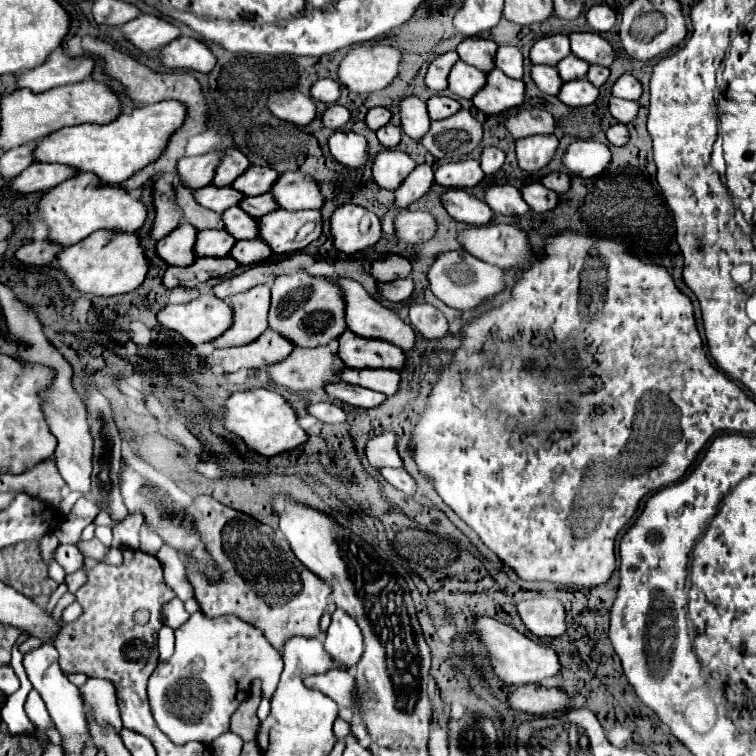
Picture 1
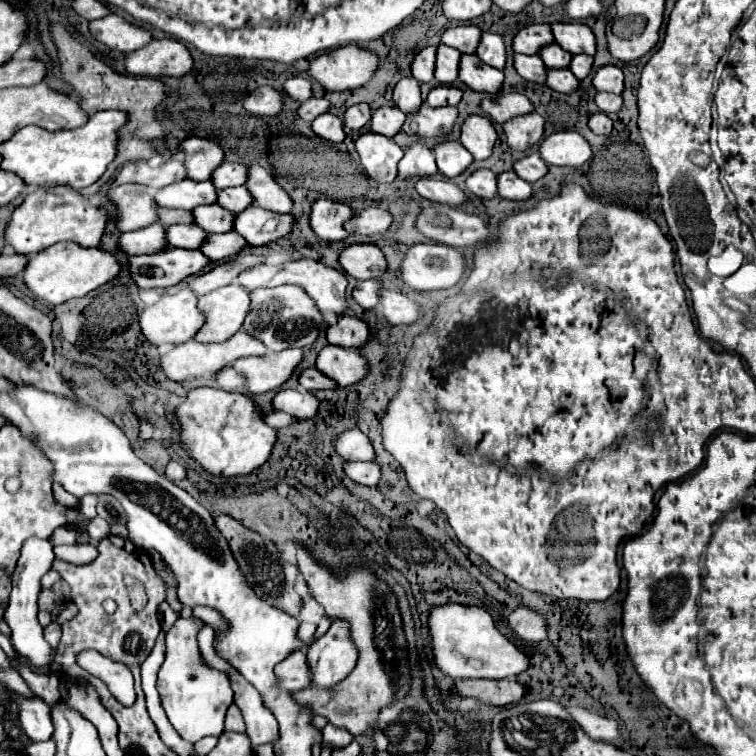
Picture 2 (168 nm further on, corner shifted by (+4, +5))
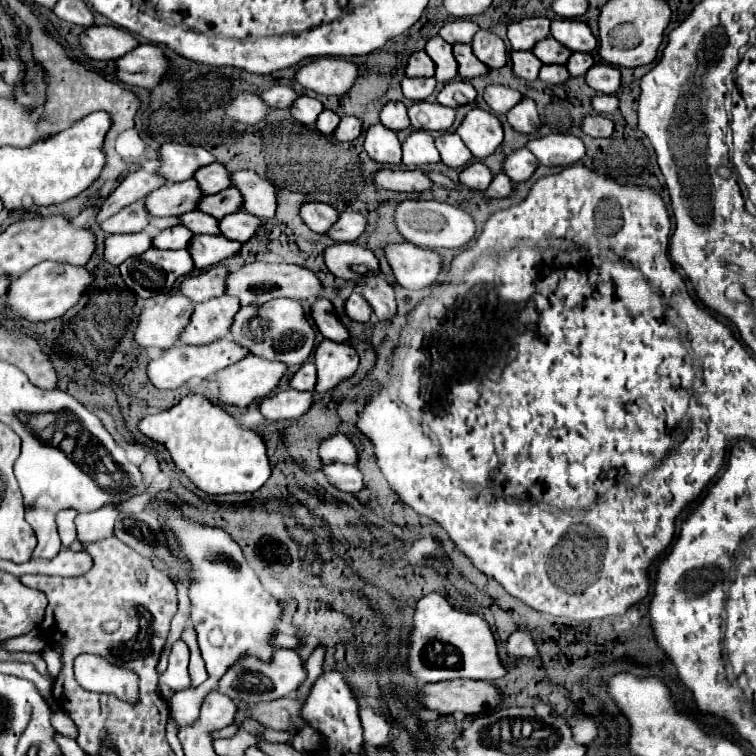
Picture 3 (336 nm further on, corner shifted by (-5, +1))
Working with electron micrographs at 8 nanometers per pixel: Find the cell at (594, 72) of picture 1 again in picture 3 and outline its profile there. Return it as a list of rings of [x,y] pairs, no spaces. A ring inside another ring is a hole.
[[[574,53],[572,59],[568,59],[566,63],[566,69],[572,77],[580,77],[580,75],[586,75],[586,71],[594,65],[594,59],[592,55],[588,53]]]

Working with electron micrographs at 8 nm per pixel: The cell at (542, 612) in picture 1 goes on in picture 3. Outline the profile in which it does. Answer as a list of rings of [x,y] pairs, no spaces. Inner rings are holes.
[[[528,629],[514,631],[506,641],[506,649],[508,649],[508,655],[512,657],[536,657],[538,655],[538,647]]]

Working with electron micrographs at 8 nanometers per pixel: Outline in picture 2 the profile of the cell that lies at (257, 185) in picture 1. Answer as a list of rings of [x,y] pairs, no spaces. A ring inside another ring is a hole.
[[[225,161],[211,173],[211,183],[215,183],[217,189],[243,185],[245,179],[247,179],[247,167],[241,163],[227,163]]]

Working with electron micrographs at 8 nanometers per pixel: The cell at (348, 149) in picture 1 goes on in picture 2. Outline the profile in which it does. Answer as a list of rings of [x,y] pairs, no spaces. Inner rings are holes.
[[[323,113],[323,115],[315,117],[315,121],[311,123],[311,129],[313,129],[319,137],[323,137],[323,139],[327,139],[327,141],[333,141],[333,143],[345,139],[345,131],[343,131],[341,119],[337,119],[337,117],[331,115],[331,113]]]

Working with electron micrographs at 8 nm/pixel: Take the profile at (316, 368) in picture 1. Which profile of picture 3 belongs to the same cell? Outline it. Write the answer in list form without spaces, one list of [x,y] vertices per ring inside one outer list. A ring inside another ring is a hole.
[[[248,355],[218,373],[220,401],[246,407],[258,399],[264,399],[280,385],[286,369],[288,367],[280,361]]]

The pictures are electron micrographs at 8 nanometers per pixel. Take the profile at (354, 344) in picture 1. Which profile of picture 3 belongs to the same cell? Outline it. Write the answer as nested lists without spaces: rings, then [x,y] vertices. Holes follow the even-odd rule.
[[[320,297],[320,299],[312,305],[312,317],[314,317],[320,333],[322,333],[326,339],[330,339],[330,341],[334,341],[334,343],[346,343],[346,341],[350,339],[348,329],[346,329],[344,323],[338,319],[336,309],[334,309],[334,305],[332,305],[328,299]]]

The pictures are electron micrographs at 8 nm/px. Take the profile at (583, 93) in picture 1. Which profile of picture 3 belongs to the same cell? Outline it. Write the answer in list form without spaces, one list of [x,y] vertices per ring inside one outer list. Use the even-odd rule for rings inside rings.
[[[542,65],[540,69],[540,79],[550,85],[562,85],[568,81],[568,77],[568,69],[560,65]]]

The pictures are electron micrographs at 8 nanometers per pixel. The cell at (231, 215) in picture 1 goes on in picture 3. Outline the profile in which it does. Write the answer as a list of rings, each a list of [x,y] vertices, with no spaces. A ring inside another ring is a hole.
[[[190,211],[188,215],[180,217],[182,223],[192,233],[208,233],[208,235],[220,235],[220,221],[212,215],[206,215],[204,211]]]

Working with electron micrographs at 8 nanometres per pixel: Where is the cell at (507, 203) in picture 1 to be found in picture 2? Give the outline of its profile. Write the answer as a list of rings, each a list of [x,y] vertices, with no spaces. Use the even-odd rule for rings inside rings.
[[[477,169],[473,171],[467,181],[465,181],[465,187],[481,197],[481,199],[493,199],[497,195],[497,189],[495,189],[495,173],[489,171],[489,169]]]

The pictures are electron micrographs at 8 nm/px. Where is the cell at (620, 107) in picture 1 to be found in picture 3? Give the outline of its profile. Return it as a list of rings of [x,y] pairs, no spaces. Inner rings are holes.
[[[596,95],[592,99],[592,107],[604,115],[612,115],[614,111],[618,111],[618,105],[620,105],[620,99],[616,95]]]

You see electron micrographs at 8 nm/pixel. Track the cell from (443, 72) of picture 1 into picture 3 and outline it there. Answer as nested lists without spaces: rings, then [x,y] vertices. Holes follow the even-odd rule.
[[[416,51],[408,59],[406,67],[406,77],[434,77],[434,61],[428,57],[426,51]]]

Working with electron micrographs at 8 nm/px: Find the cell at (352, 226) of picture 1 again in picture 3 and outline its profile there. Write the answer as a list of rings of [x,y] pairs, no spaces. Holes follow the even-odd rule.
[[[304,203],[304,207],[300,209],[300,215],[312,231],[320,235],[328,235],[328,231],[340,217],[340,211],[336,211],[328,203]]]

